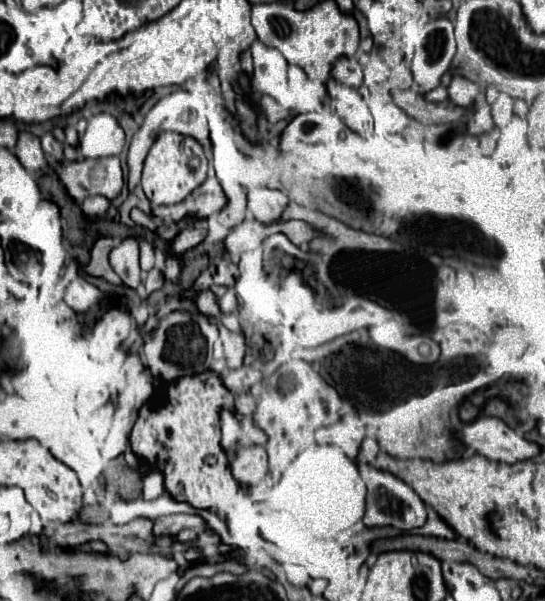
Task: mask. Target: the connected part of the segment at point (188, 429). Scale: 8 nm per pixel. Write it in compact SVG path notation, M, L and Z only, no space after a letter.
M216 372L184 376L174 384L160 382L152 398L142 406L130 436L134 454L164 474L166 490L172 494L174 500L188 502L194 508L206 508L218 514L226 514L226 518L230 518L230 510L234 510L234 502L238 502L238 490L242 490L234 484L230 470L226 468L226 454L220 448L220 410L232 406L234 396L230 390L224 388Z

